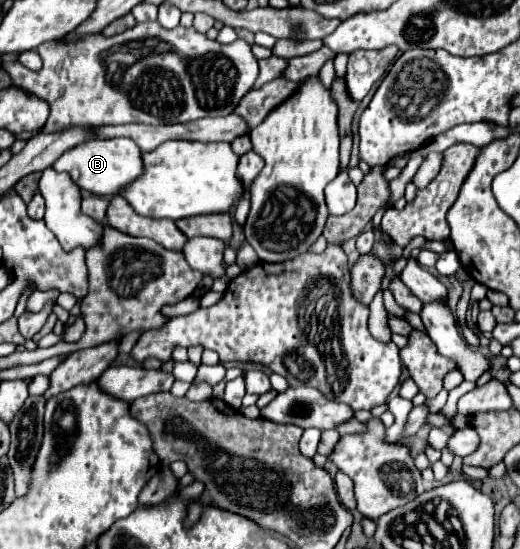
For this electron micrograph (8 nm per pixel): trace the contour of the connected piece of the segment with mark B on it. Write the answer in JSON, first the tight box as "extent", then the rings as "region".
{"extent":[52,137,142,197],"region":[[[126,137],[92,139],[88,143],[80,143],[64,151],[52,167],[56,171],[66,171],[80,189],[94,193],[94,195],[108,197],[108,195],[118,195],[124,183],[142,175],[142,157],[140,157],[138,145],[132,139],[126,139]]]}

